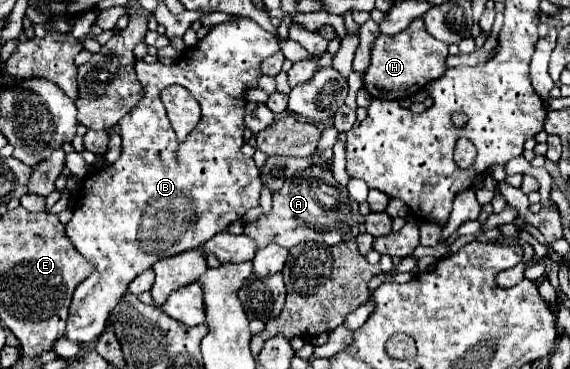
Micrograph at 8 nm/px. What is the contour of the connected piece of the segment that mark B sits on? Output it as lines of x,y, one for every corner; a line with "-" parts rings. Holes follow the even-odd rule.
236,17
228,23
214,25
196,47
190,47
184,57
172,65
148,65
142,59
136,63
136,75
146,89
146,97
136,105
136,109
132,109
132,113
122,119
122,153
116,163
84,177
78,191
74,217
66,223
66,235
70,237
72,245
86,257
86,261
94,265
94,273
76,287
64,337
76,343
96,341
98,335
106,329
108,313
128,289
128,281
164,257
200,247
212,235
224,231
232,221
238,221
248,209
258,207
262,189
260,171
254,161
244,157
240,151
244,143
242,117
246,103
242,95
244,89
256,87
256,81
262,75
262,59
274,55
276,51
278,43
272,33
264,31
250,17
-
174,83
186,87
202,105
200,123
180,145
160,101
160,91

